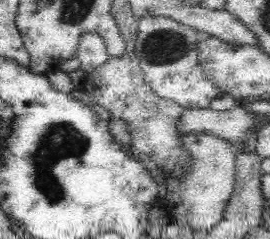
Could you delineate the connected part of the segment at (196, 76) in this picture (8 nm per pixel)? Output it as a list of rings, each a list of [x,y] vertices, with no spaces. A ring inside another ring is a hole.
[[[145,16],[138,20],[139,28],[136,34],[134,50],[139,57],[140,66],[145,74],[147,86],[161,98],[173,101],[184,109],[206,109],[211,102],[220,96],[217,87],[206,78],[198,61],[197,32],[186,24],[176,22],[167,16]]]

